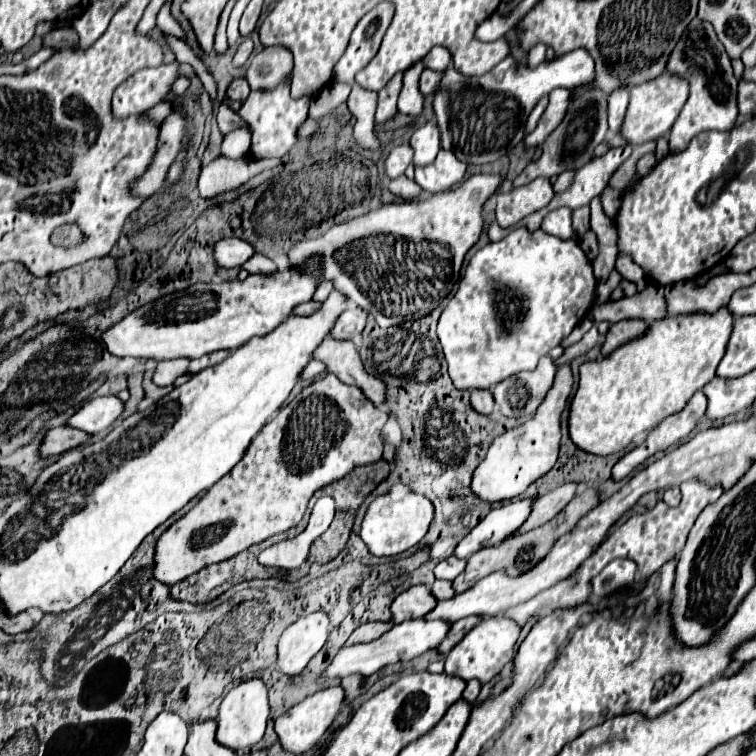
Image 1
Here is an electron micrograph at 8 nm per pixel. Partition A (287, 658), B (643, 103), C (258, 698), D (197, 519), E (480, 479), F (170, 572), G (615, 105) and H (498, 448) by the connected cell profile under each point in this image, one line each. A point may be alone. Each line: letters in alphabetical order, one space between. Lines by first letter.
A
B
C
D F
E H
G

